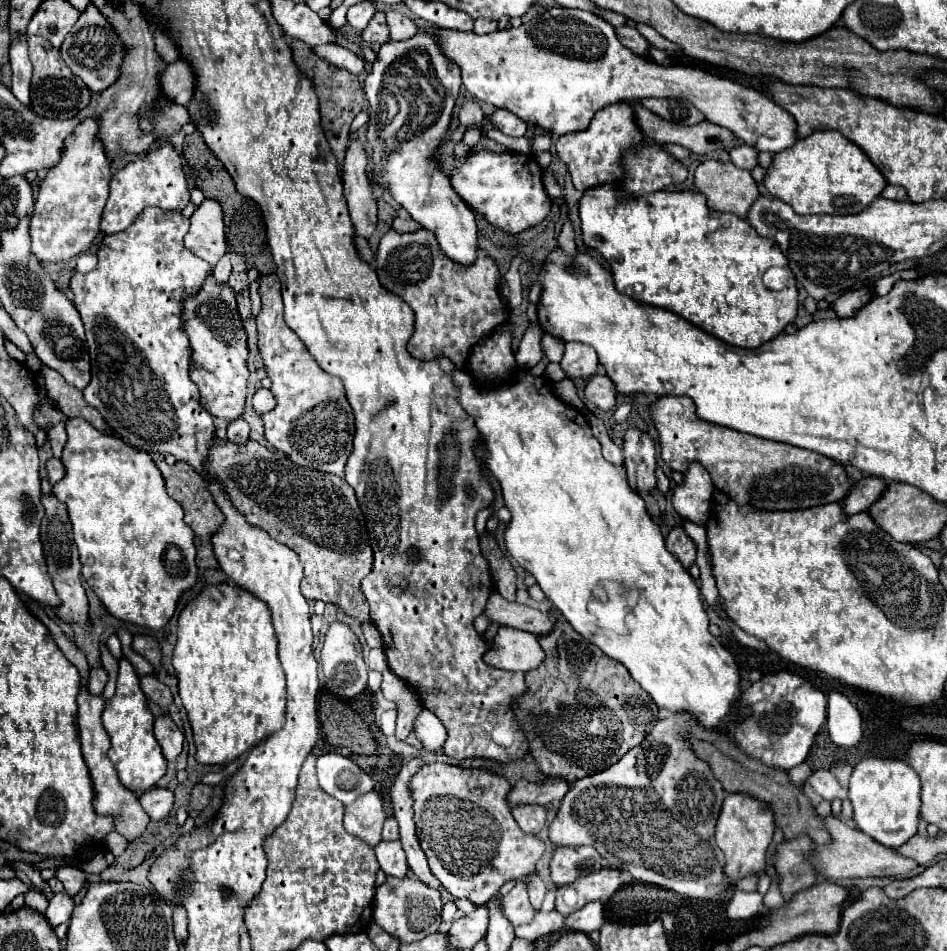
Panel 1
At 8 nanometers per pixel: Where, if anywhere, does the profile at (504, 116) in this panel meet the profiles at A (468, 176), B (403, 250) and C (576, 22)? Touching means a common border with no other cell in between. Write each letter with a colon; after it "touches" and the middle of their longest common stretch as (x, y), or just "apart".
A: apart
B: apart
C: touches (513, 113)

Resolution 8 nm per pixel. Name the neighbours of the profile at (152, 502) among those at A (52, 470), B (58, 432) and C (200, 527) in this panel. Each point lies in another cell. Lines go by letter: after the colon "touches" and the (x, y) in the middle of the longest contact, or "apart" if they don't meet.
A: touches (64, 472)
B: touches (65, 440)
C: touches (181, 507)

